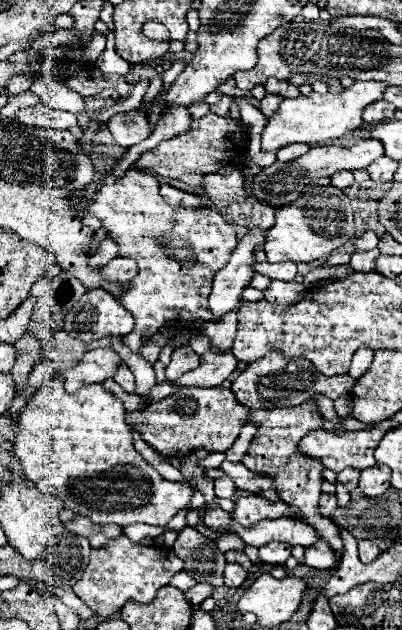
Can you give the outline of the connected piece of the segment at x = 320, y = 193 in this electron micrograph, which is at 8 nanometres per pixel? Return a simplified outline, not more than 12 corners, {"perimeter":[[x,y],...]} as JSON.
{"perimeter":[[312,187],[276,209],[268,263],[314,263],[356,233],[350,199]]}

